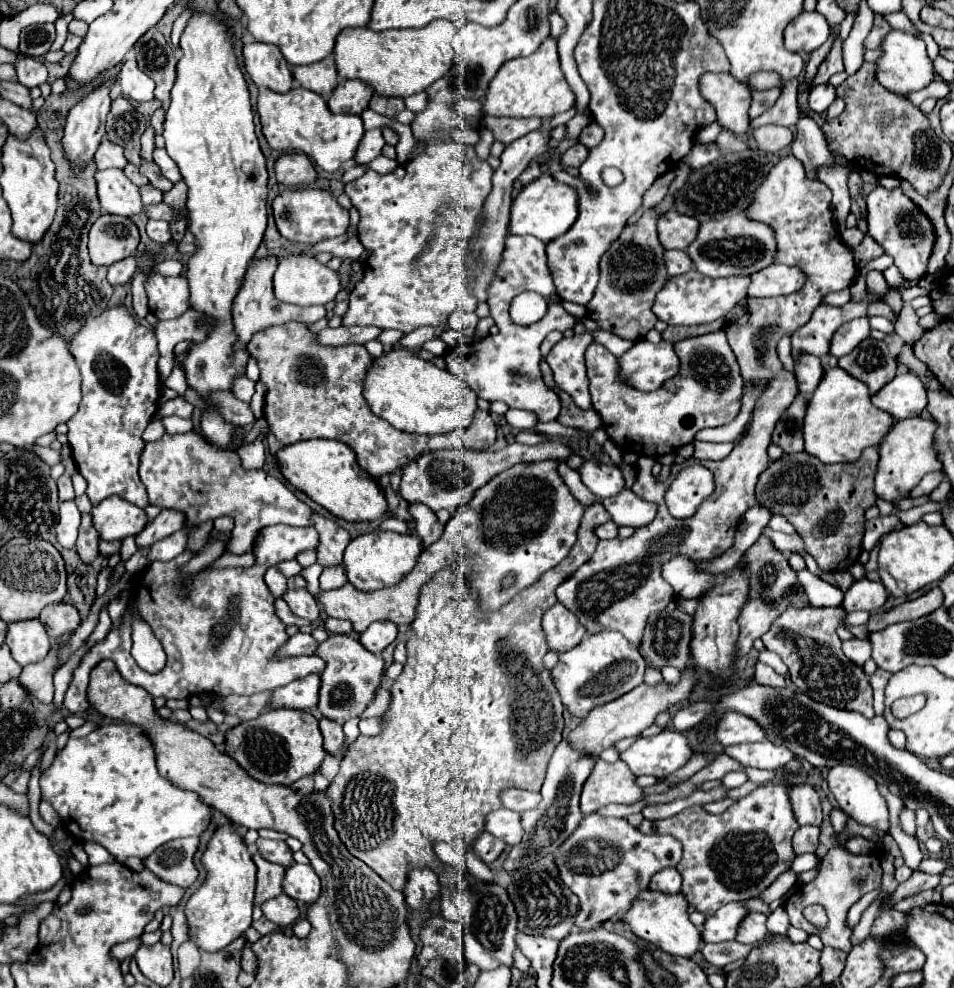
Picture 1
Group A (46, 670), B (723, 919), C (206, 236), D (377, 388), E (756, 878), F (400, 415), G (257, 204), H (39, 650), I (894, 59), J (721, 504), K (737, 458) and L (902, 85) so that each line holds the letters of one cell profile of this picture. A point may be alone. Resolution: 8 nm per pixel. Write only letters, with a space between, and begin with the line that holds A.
A
B
C G
D F
E
H
I L
J K

